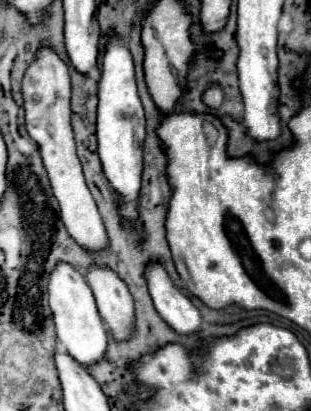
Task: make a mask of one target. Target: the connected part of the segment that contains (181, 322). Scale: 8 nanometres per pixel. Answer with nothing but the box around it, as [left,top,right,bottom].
[147,268,201,334]

